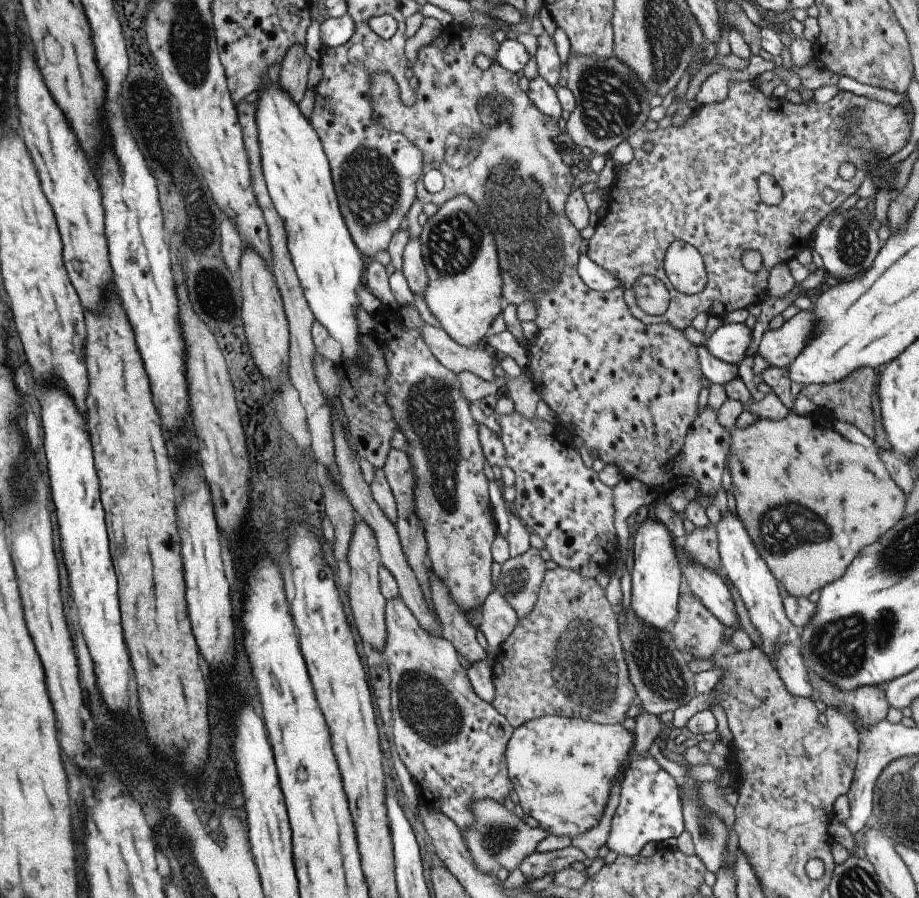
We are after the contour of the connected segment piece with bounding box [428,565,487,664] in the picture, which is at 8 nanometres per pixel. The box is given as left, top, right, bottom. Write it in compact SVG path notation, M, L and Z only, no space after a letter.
M428 565L428 572L430 572L430 596L433 608L442 626L441 636L452 643L457 653L466 658L470 664L482 662L486 658L487 649L480 646L476 638L477 629L470 626L466 612L452 600L450 590L434 574L430 565Z

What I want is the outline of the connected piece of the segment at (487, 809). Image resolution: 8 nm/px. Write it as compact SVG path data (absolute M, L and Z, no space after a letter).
M492 798L474 800L472 814L476 818L474 824L461 832L461 835L466 840L466 846L474 858L474 864L482 874L496 876L496 872L502 867L511 874L515 869L520 868L524 858L534 854L539 843L549 836L546 830L531 827L514 812L510 812L504 804L498 804Z

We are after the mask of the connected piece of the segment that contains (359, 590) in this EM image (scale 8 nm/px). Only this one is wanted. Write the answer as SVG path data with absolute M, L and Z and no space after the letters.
M360 517L356 520L354 536L352 536L350 546L348 546L347 562L351 568L351 582L347 594L349 596L348 602L352 608L352 616L354 616L360 638L363 642L367 642L370 648L383 653L388 634L386 634L385 622L387 600L382 596L379 586L381 560L374 532Z

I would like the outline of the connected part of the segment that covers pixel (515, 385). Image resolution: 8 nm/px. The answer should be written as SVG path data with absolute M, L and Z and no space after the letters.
M523 372L518 378L507 378L506 390L514 402L515 411L526 418L536 418L536 404L541 396L533 381Z

